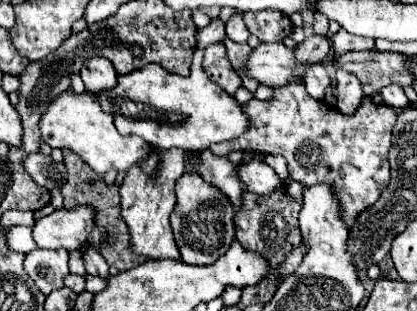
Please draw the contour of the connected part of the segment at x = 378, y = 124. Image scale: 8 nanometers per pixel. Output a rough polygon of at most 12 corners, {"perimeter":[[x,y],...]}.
{"perimeter":[[302,82],[242,106],[250,128],[212,144],[284,156],[288,176],[330,184],[354,226],[390,180],[396,112],[354,114]]}

